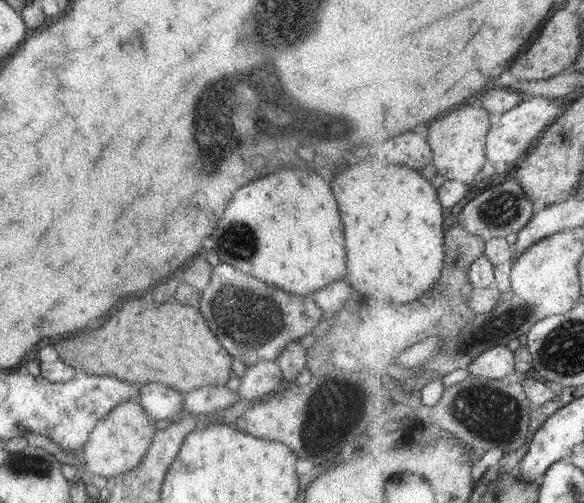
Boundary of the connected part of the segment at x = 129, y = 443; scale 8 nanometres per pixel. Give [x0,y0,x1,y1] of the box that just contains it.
[79,400,155,479]

